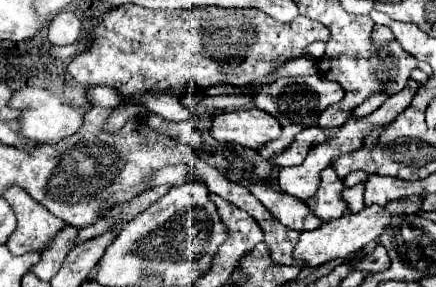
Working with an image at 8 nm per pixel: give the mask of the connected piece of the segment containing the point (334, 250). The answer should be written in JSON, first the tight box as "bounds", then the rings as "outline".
{"bounds":[292,205,392,267],"outline":[[[380,205],[364,207],[358,213],[344,213],[340,219],[324,223],[316,231],[302,233],[296,243],[296,249],[292,253],[298,259],[298,263],[302,263],[302,267],[320,267],[334,257],[346,257],[346,255],[366,247],[366,243],[370,243],[372,239],[376,239],[384,233],[384,227],[390,225],[390,219],[392,219],[392,213]]]}

